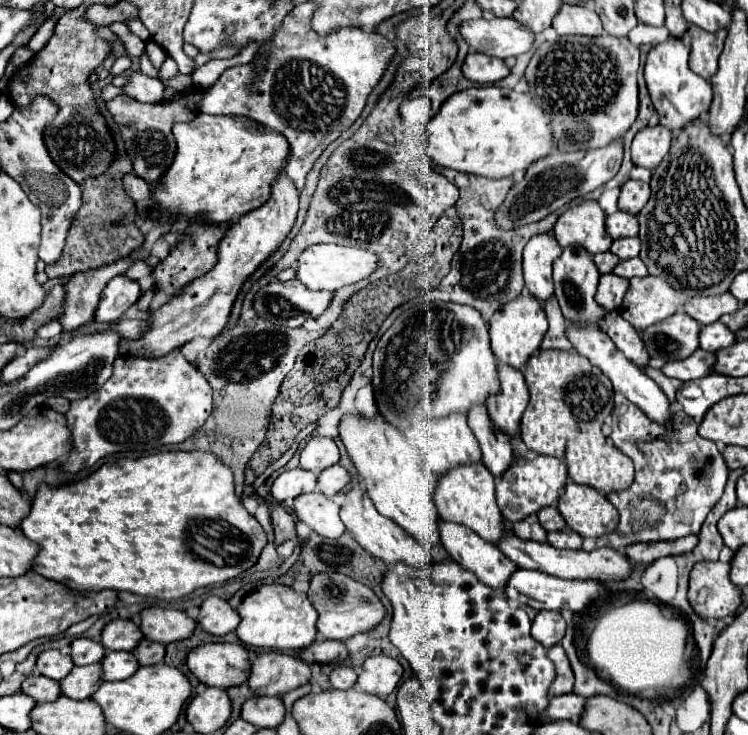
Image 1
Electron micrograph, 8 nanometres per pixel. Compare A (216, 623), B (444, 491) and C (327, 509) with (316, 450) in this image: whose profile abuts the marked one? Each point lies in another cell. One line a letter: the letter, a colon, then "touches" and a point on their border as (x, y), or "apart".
A: apart
B: apart
C: apart

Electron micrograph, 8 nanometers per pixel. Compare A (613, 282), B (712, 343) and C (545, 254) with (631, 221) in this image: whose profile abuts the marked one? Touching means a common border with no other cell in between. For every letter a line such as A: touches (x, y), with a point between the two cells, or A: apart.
A: apart
B: apart
C: apart

